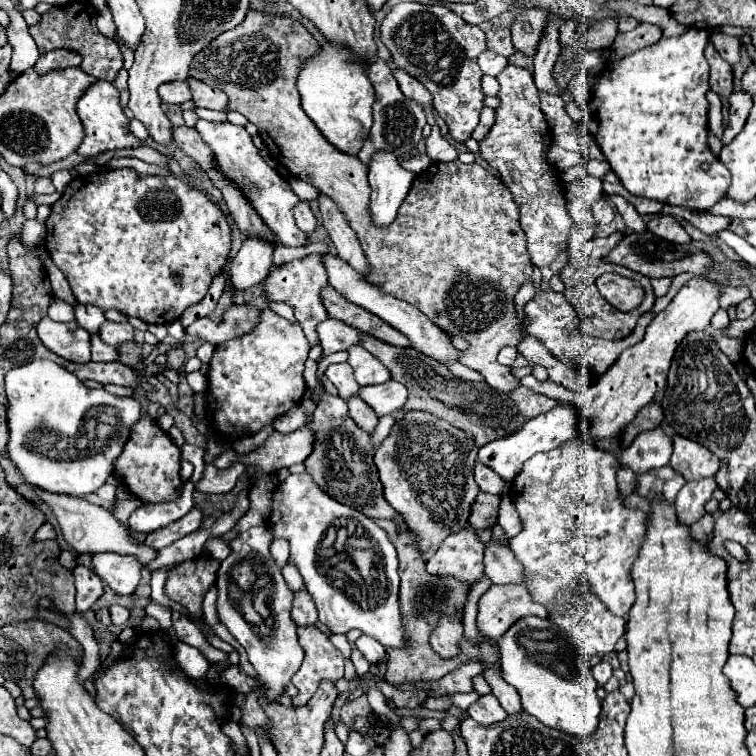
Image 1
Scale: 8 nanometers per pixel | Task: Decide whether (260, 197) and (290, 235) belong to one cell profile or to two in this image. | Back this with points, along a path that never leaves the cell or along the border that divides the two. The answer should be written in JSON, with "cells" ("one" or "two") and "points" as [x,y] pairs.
{"cells":"one","points":[[272,198]]}

